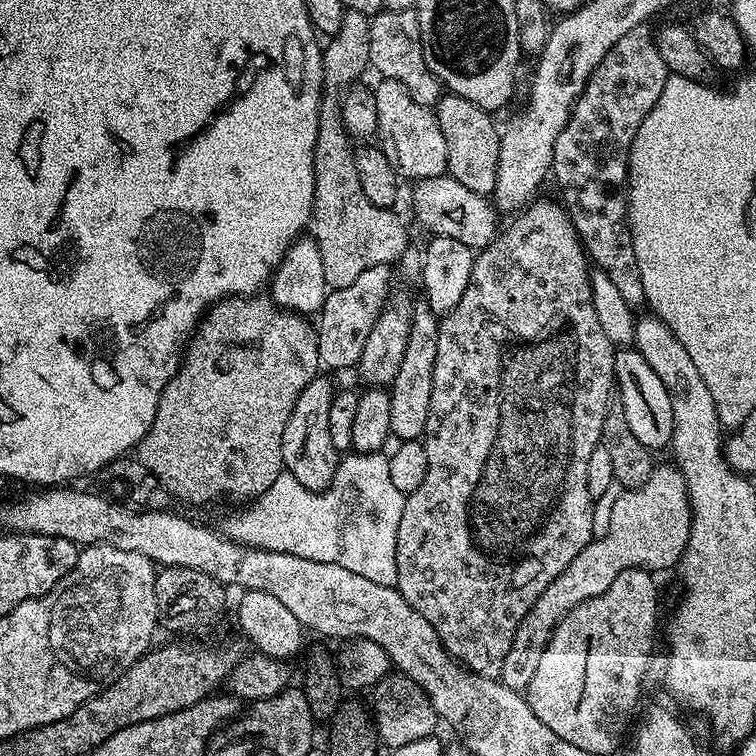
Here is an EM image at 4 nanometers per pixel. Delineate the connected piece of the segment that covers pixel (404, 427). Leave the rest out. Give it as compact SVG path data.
M420 306L412 313L410 338L406 346L406 354L402 358L402 366L390 386L390 426L392 436L397 441L420 440L426 430L426 418L430 418L430 394L434 382L434 354L438 354L437 313L426 306Z

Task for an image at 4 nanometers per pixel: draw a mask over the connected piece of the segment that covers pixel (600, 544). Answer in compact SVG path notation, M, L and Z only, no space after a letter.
M671 463L653 467L650 478L642 482L642 486L621 491L620 497L614 502L614 510L610 510L610 526L606 534L599 538L594 538L574 557L574 562L538 594L538 602L522 618L518 626L518 634L514 634L514 642L510 642L510 654L504 659L503 664L498 669L498 679L501 684L505 684L510 690L523 693L530 686L530 678L534 678L534 673L538 670L542 653L546 651L546 646L554 634L554 630L560 625L560 619L570 610L574 610L582 602L586 602L591 596L602 594L610 590L610 582L618 578L631 568L643 568L653 574L659 573L659 568L675 569L680 563L680 556L684 553L686 542L690 538L690 522L692 521L692 507L688 501L688 491L686 482L682 478L679 468Z

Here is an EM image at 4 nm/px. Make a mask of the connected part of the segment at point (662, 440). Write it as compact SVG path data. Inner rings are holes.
M624 346L617 351L614 370L618 399L622 402L624 417L634 438L649 450L667 449L674 434L674 410L670 407L670 394L666 394L666 386L662 386L662 378L654 374L650 362L646 362L646 358L642 358L642 354L632 346Z

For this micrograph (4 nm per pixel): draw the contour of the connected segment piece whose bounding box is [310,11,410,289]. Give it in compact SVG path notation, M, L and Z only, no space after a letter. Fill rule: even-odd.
M345 11L342 26L338 26L338 34L334 34L323 45L324 57L324 90L320 98L320 117L318 118L318 138L314 142L314 202L312 203L312 219L310 232L322 254L322 270L326 273L329 289L350 286L354 278L359 278L373 266L395 265L405 252L409 251L408 232L404 224L395 216L392 208L380 208L370 202L362 192L358 180L358 169L355 165L353 141L350 139L346 126L342 122L340 100L345 92L357 83L356 80L370 68L370 26L369 17L357 12Z

